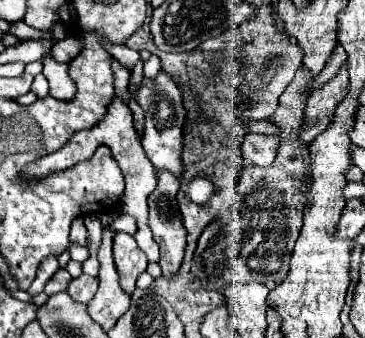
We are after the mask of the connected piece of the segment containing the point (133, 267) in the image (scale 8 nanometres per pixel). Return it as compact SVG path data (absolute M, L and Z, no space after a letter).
M115 233L113 237L113 255L115 255L115 265L117 273L121 277L121 287L123 291L131 293L135 289L135 281L139 273L145 271L147 257L135 243L135 237L127 233Z

